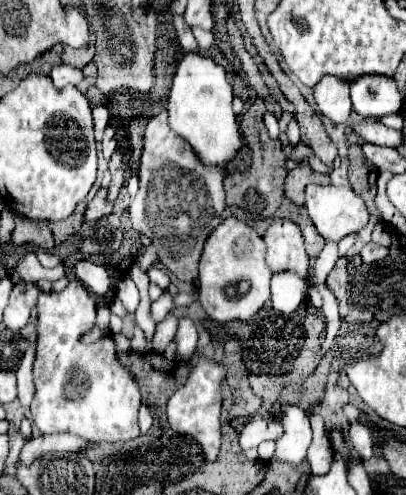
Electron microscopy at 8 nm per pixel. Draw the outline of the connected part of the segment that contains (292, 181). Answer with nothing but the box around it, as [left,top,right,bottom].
[285,164,329,206]

